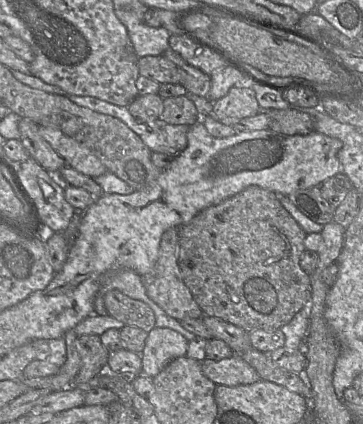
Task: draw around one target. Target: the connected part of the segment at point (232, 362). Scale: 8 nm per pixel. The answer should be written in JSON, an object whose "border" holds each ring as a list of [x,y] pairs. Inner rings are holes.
{"border":[[[238,354],[221,360],[206,359],[200,363],[203,374],[215,385],[247,385],[260,380],[256,370]]]}

